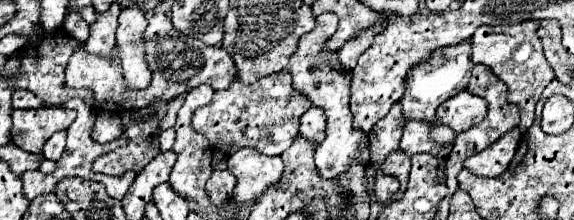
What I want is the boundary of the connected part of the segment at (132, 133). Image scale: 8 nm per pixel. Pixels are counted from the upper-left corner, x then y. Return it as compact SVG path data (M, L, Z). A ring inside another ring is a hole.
M152 101L148 109L156 109L156 117L152 121L132 121L134 111L120 113L122 119L122 135L128 137L126 147L118 147L108 155L102 155L94 161L94 171L106 175L124 175L126 171L140 173L158 153L158 135L160 135L160 117L164 117L166 101Z

